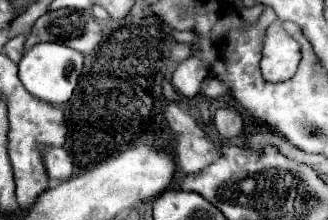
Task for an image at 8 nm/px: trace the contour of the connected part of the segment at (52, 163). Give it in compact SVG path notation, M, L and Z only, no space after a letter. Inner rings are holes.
M46 146L42 152L44 152L44 164L50 178L54 180L72 178L72 156L64 148Z

